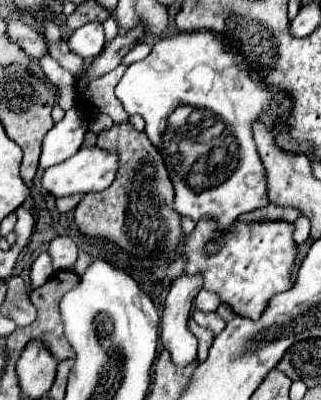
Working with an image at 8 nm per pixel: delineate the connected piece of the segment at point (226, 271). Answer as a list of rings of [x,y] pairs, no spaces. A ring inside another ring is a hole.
[[[202,217],[194,231],[184,237],[182,255],[186,257],[184,273],[186,275],[202,275],[202,289],[212,291],[220,297],[222,303],[230,305],[230,309],[252,321],[260,319],[266,309],[270,297],[276,293],[288,291],[292,281],[292,267],[298,255],[296,241],[292,237],[294,223],[286,221],[234,221],[228,229],[218,229],[212,217]],[[208,241],[220,241],[220,249],[212,255],[206,251]]]

